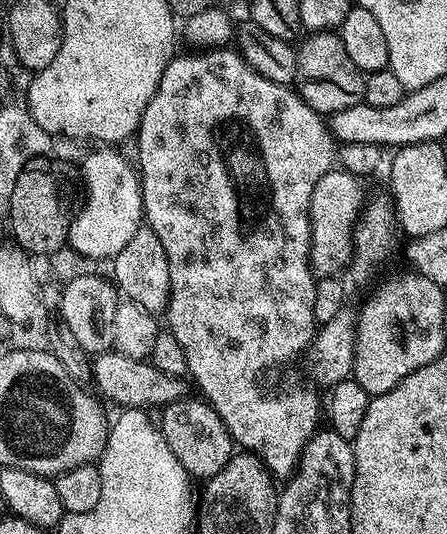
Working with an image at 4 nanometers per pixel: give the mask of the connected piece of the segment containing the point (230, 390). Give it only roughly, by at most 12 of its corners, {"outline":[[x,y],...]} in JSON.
{"outline":[[231,47],[134,135],[167,331],[291,477],[322,396],[310,200],[329,121]]}

